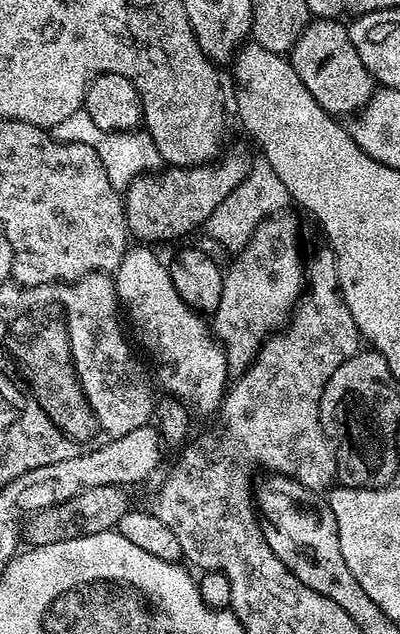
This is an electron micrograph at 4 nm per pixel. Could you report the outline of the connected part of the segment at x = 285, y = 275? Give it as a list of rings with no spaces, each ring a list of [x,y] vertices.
[[[278,213],[270,219],[264,219],[249,239],[243,250],[236,252],[229,271],[224,272],[223,293],[219,297],[217,310],[212,312],[211,327],[222,347],[225,359],[233,373],[245,373],[250,370],[253,356],[257,354],[262,343],[278,329],[284,328],[292,316],[303,294],[303,259],[297,248],[297,219],[290,213]]]

